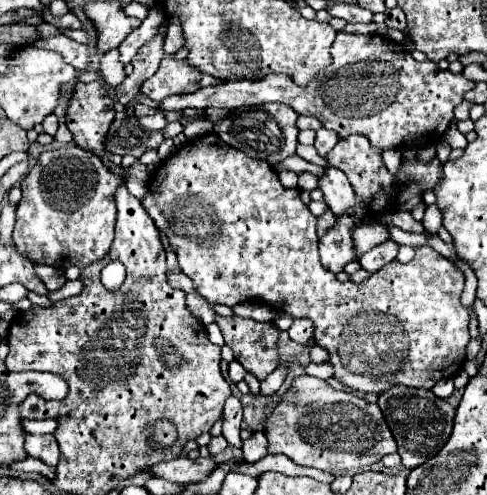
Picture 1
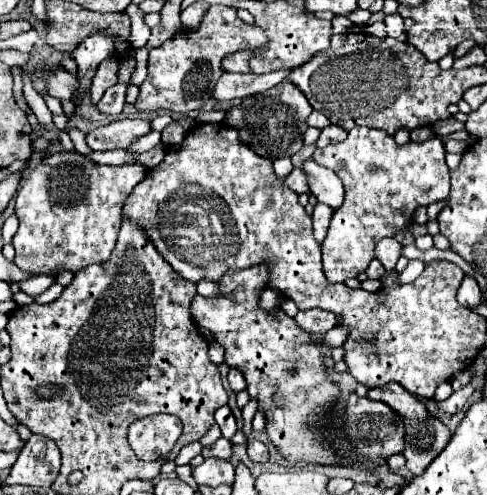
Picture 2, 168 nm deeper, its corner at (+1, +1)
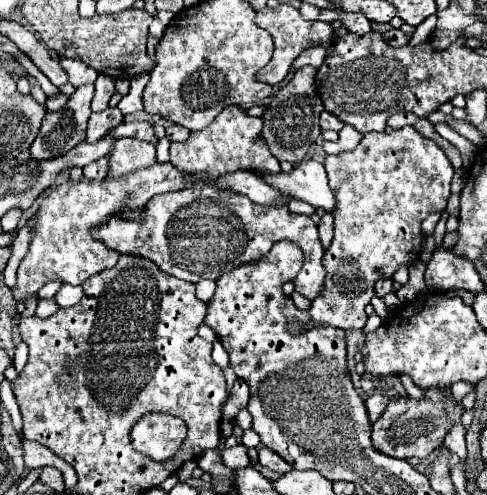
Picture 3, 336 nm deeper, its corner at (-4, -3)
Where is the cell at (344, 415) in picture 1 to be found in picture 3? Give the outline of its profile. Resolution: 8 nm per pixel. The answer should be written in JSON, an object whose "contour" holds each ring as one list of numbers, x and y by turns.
{"contour":[[428,390,424,400,412,400,412,398,392,398,382,416,372,424,372,444,376,450,380,450,386,456,392,458,424,458,428,456,438,444,442,444,450,422,444,412,442,400,452,398,448,390]]}

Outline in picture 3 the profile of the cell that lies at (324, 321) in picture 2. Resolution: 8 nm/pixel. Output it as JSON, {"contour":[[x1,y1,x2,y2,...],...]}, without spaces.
{"contour":[[404,126,392,132,368,132,354,150,326,156,324,168,328,172,328,180,338,204,332,212,334,240,324,254,326,282,322,294,310,306,308,328,328,324,340,330,360,330,368,320,364,308,374,294,376,280,392,278,400,264,412,264,414,260,418,260,424,242,420,224,428,214,442,212,446,208,454,168,444,150,438,148,432,140,418,136,412,126]]}

